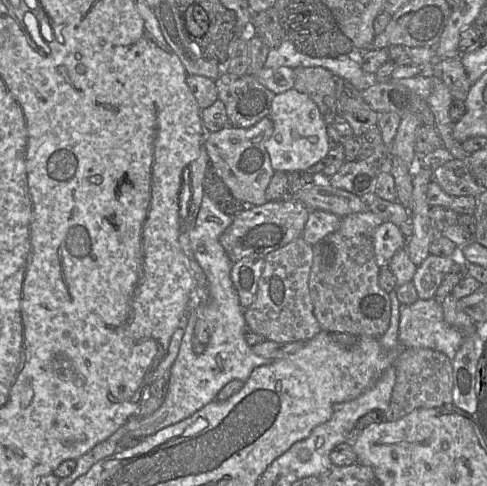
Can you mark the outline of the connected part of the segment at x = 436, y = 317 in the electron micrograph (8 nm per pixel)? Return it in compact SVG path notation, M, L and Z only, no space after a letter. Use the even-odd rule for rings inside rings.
M434 297L428 300L417 299L411 305L400 305L398 342L402 349L428 348L445 354L451 361L462 345L462 334L449 326L443 315L441 303Z

